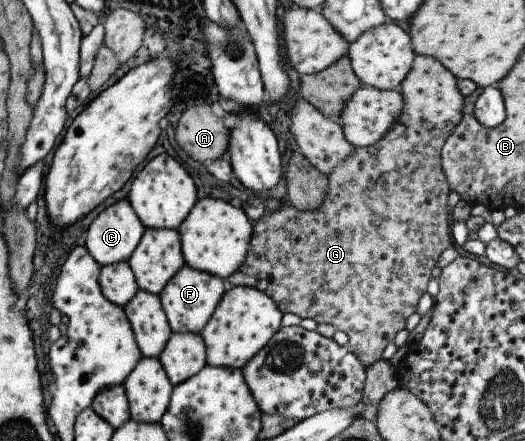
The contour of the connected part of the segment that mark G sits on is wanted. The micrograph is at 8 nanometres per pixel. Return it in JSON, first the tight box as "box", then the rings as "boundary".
{"box":[225,55,463,367],"boundary":[[[415,55],[412,59],[410,70],[400,83],[398,91],[401,94],[403,105],[401,106],[401,112],[397,114],[396,120],[392,122],[392,126],[373,145],[352,149],[352,152],[327,174],[325,197],[321,200],[317,209],[299,211],[290,204],[268,203],[272,212],[268,212],[268,216],[263,213],[257,220],[252,222],[253,229],[249,240],[248,252],[242,264],[230,276],[225,278],[227,286],[252,286],[267,294],[282,314],[291,312],[301,319],[312,318],[316,324],[326,323],[332,325],[335,330],[342,330],[348,337],[347,347],[350,352],[365,367],[382,359],[380,354],[382,354],[386,344],[396,336],[399,330],[404,329],[404,321],[410,314],[415,312],[418,299],[421,294],[425,293],[426,284],[431,278],[430,270],[434,268],[439,254],[452,246],[452,238],[447,223],[449,218],[446,216],[450,211],[446,206],[446,199],[451,190],[442,172],[440,159],[444,141],[451,135],[462,116],[463,96],[458,92],[457,78],[450,74],[450,71],[446,70],[446,67],[442,66],[442,63],[435,58]]]}

